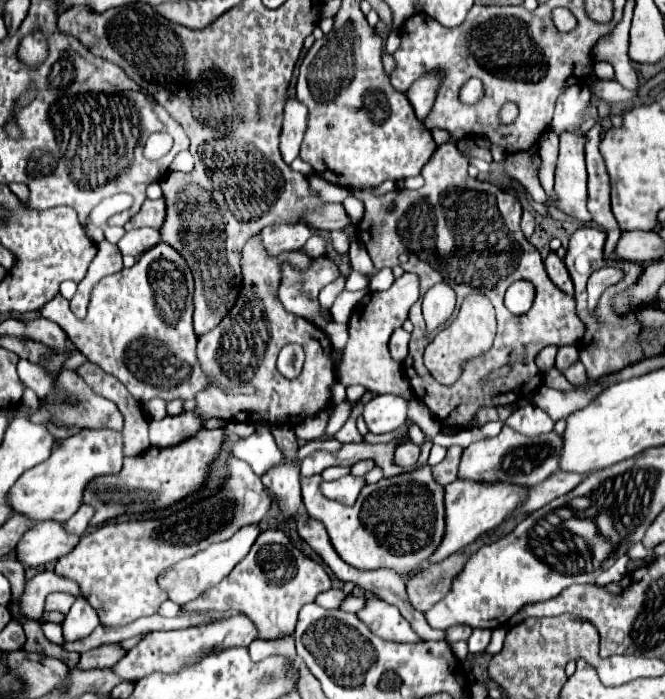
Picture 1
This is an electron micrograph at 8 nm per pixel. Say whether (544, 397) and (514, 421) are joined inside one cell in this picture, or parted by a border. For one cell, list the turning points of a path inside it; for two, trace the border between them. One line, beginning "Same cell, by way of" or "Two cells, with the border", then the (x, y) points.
Two cells, with the border (529, 400), (534, 402), (540, 409), (543, 409), (545, 414), (548, 414), (549, 418), (552, 418), (555, 422)

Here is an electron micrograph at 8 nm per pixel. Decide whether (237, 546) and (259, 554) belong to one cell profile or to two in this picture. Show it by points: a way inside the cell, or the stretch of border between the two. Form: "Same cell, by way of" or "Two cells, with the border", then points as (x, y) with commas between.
Two cells, with the border (184, 605), (197, 599), (197, 596), (202, 595), (204, 591), (223, 581), (224, 577), (229, 575), (230, 571), (248, 555), (261, 532)

